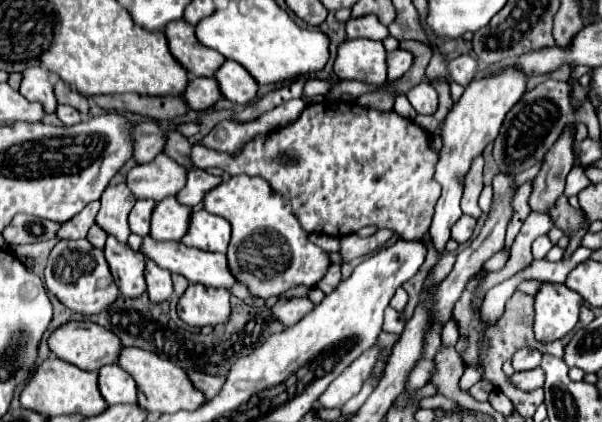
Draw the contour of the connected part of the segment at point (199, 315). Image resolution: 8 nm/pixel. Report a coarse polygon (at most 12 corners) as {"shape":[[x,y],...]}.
{"shape":[[189,284],[177,314],[189,326],[229,320],[227,288]]}

